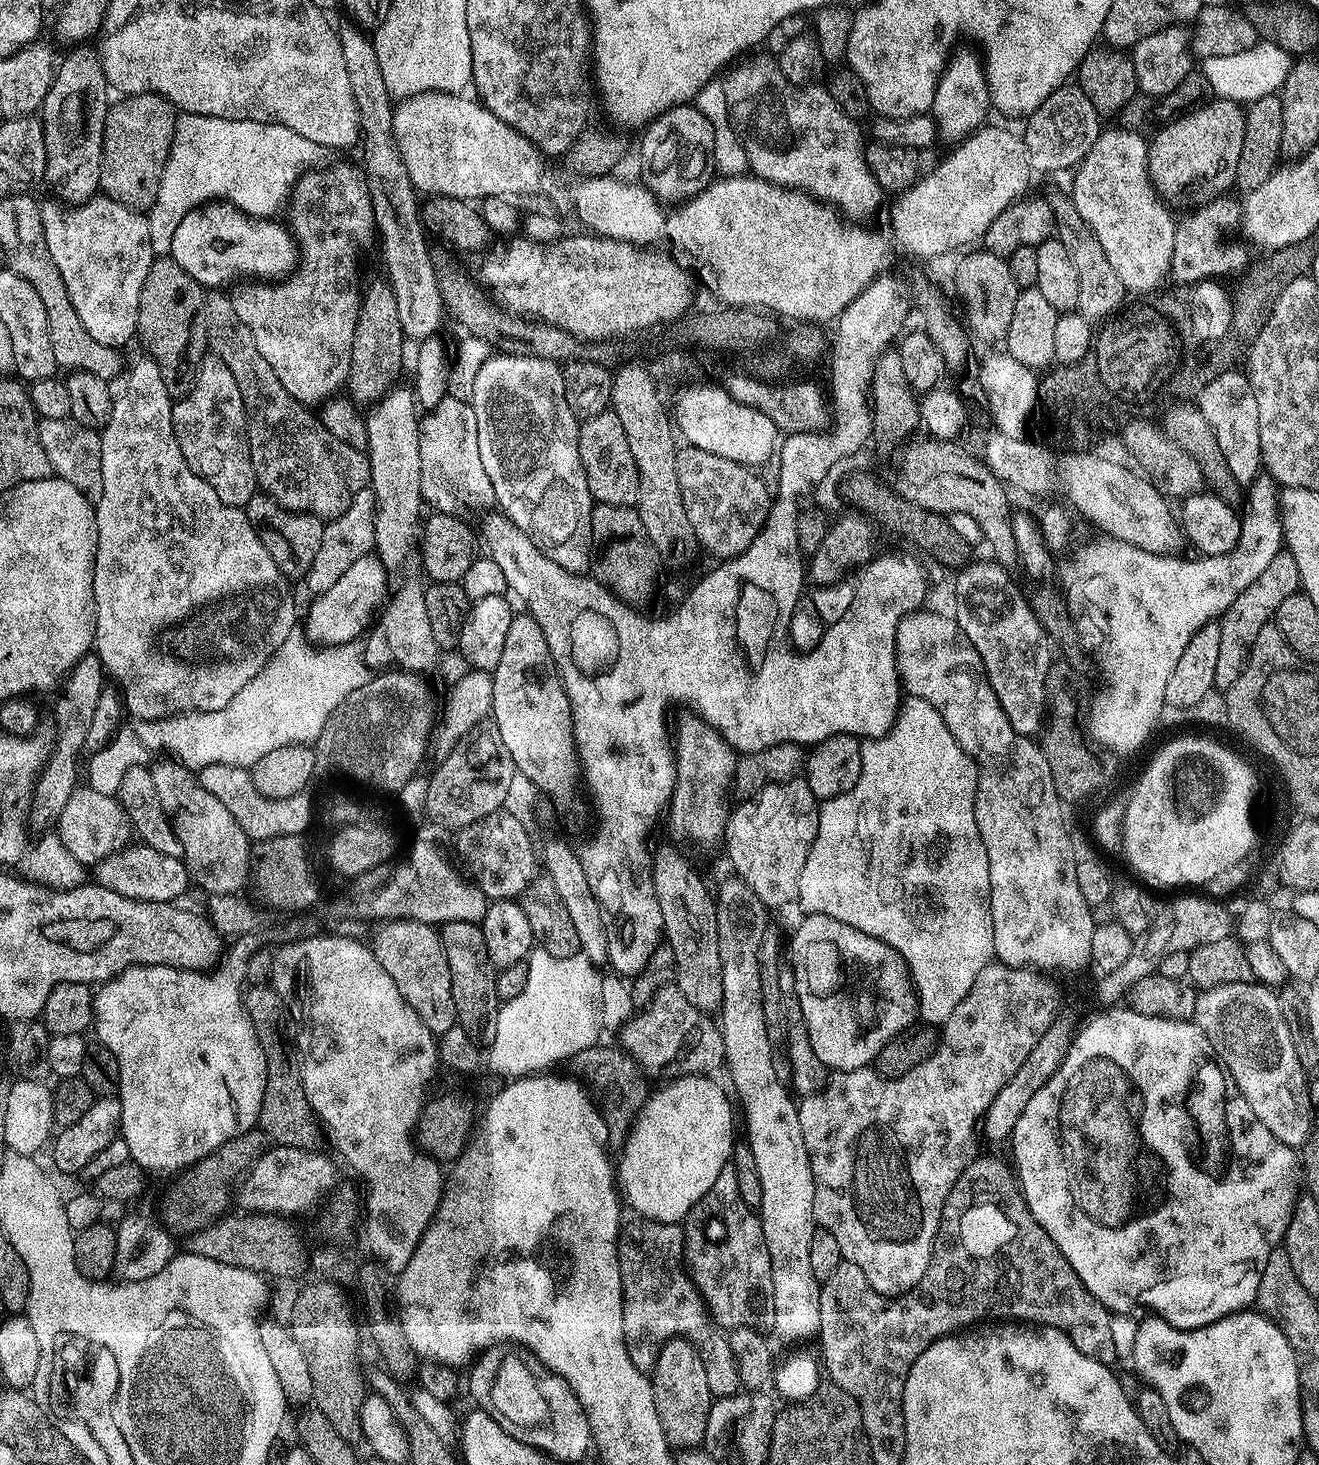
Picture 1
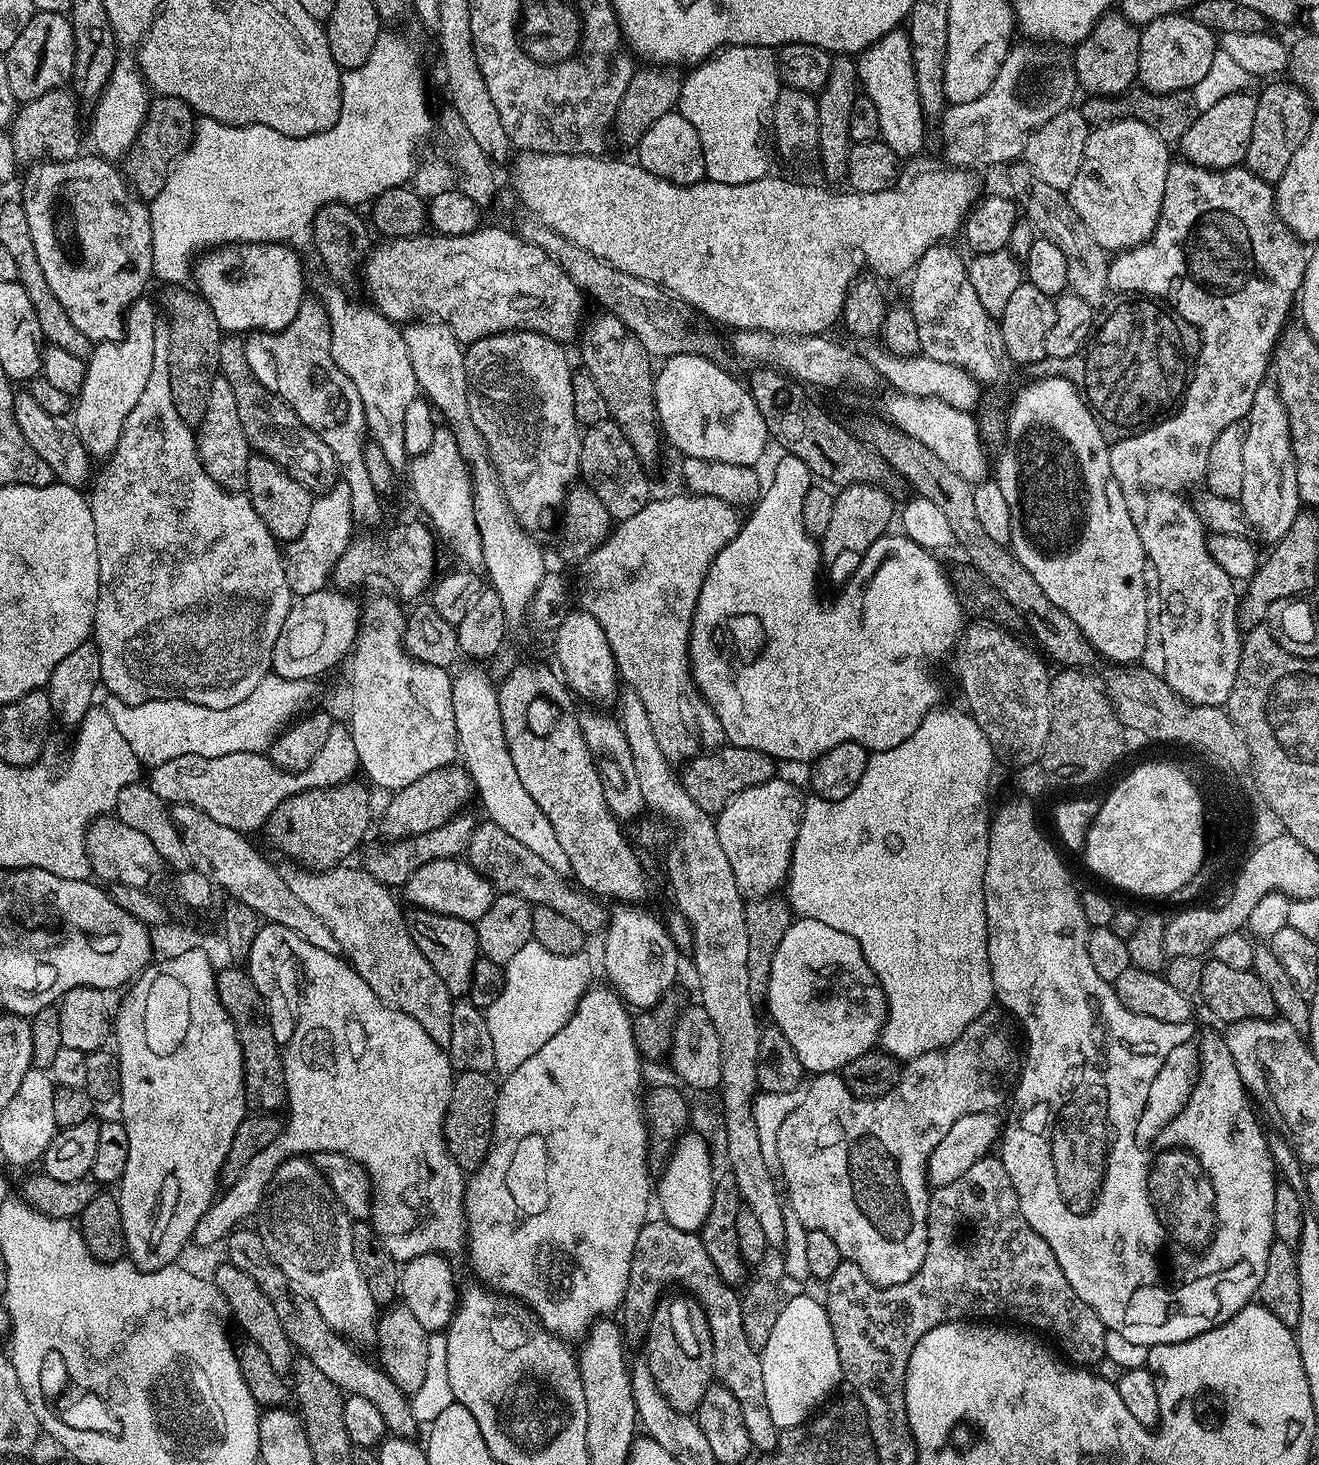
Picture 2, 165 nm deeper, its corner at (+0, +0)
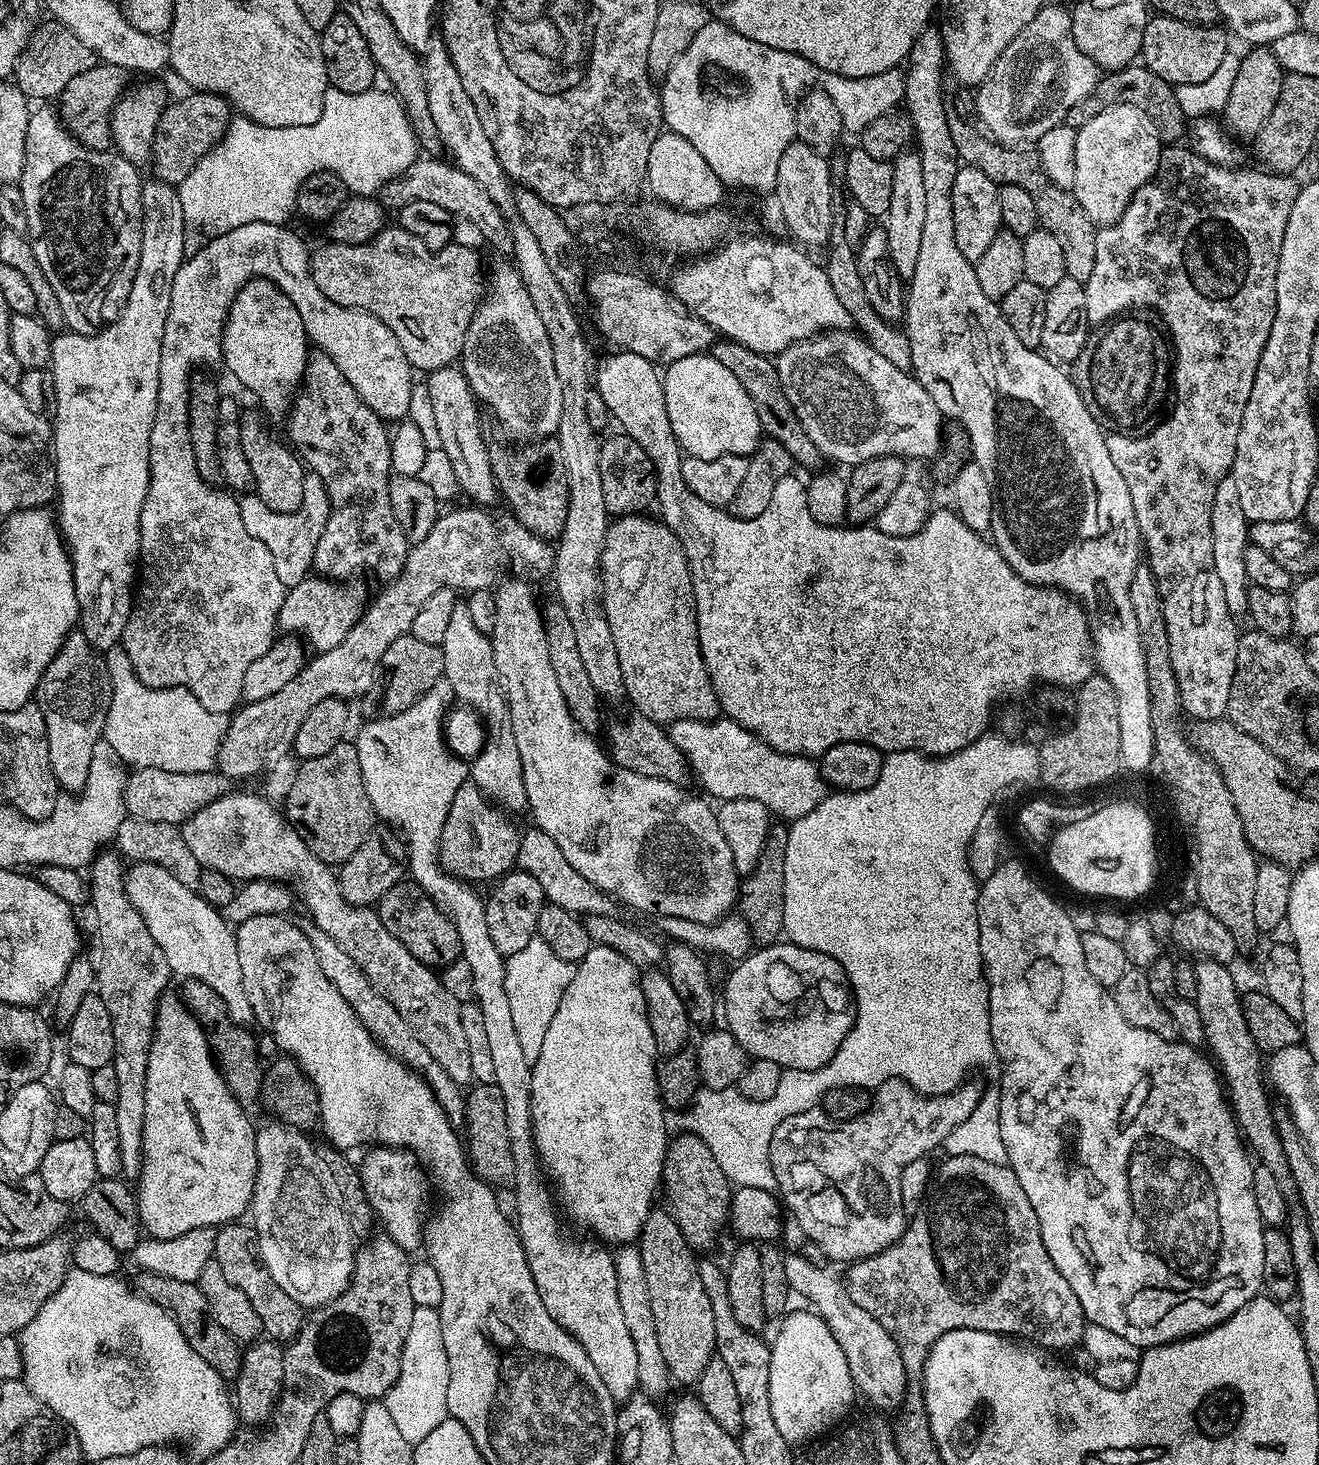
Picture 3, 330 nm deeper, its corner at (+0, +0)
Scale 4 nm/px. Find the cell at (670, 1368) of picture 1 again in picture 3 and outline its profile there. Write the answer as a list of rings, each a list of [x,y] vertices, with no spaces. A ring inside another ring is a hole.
[[[667,1210],[648,1213],[644,1230],[638,1237],[638,1247],[645,1264],[659,1349],[668,1373],[676,1384],[695,1385],[702,1370],[706,1370],[706,1362],[714,1359],[716,1351],[716,1319],[710,1298],[702,1286],[697,1253],[686,1242],[678,1222],[674,1222]]]

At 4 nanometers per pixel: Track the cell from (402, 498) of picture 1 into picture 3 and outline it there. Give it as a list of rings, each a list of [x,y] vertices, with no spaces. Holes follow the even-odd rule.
[[[250,222],[246,226],[238,226],[221,236],[211,237],[207,242],[201,244],[204,245],[193,256],[191,253],[185,259],[184,265],[178,270],[178,274],[174,274],[174,286],[170,290],[170,314],[166,314],[166,330],[162,330],[162,362],[158,362],[158,402],[154,410],[154,426],[150,430],[150,486],[146,494],[146,502],[142,506],[142,518],[140,519],[139,580],[138,587],[134,592],[132,613],[126,622],[122,647],[124,653],[130,658],[130,666],[134,666],[134,674],[146,686],[151,688],[185,688],[187,692],[194,694],[194,698],[198,698],[198,702],[202,702],[202,706],[206,706],[206,710],[228,714],[241,703],[246,670],[258,658],[261,658],[266,650],[270,650],[273,641],[277,639],[276,623],[278,622],[278,614],[284,605],[286,589],[284,583],[279,580],[277,572],[274,571],[274,558],[270,558],[270,550],[266,550],[266,546],[262,546],[262,542],[258,542],[258,538],[250,538],[246,525],[242,522],[239,499],[223,487],[207,484],[202,478],[202,474],[198,474],[198,466],[194,466],[194,450],[190,450],[190,414],[188,413],[188,392],[192,388],[194,379],[192,371],[202,367],[203,364],[212,364],[215,360],[217,363],[223,357],[224,323],[228,317],[230,306],[234,302],[238,290],[242,290],[242,286],[246,286],[248,282],[257,278],[271,280],[282,290],[282,294],[286,294],[286,298],[290,298],[290,302],[294,302],[298,314],[302,314],[302,326],[306,330],[309,341],[319,351],[334,358],[334,366],[338,366],[338,370],[342,370],[342,374],[346,374],[346,382],[350,382],[350,386],[354,386],[358,398],[362,398],[362,402],[366,402],[366,406],[370,406],[370,410],[374,410],[374,414],[378,414],[381,420],[400,422],[407,417],[410,410],[411,390],[414,385],[414,379],[412,379],[414,369],[406,358],[406,354],[402,354],[402,346],[398,346],[398,338],[394,338],[392,331],[381,320],[374,318],[369,312],[363,312],[361,308],[338,306],[338,302],[330,302],[330,298],[326,298],[326,294],[322,294],[322,290],[318,290],[318,282],[314,282],[314,274],[312,273],[310,248],[307,248],[303,238],[298,233],[291,232],[288,226],[271,224],[270,222]]]

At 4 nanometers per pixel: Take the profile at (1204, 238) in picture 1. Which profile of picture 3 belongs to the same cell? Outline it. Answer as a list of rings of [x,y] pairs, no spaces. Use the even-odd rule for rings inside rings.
[[[1168,146],[1160,153],[1160,171],[1155,176],[1150,178],[1150,182],[1146,182],[1146,186],[1142,186],[1134,194],[1134,198],[1130,202],[1130,206],[1126,206],[1126,210],[1122,214],[1122,218],[1118,218],[1112,224],[1105,224],[1097,231],[1096,241],[1094,242],[1094,271],[1090,274],[1090,278],[1084,281],[1084,289],[1086,290],[1086,314],[1088,315],[1088,323],[1092,326],[1100,326],[1105,322],[1111,321],[1117,314],[1124,314],[1129,311],[1131,304],[1145,304],[1148,308],[1157,308],[1158,311],[1164,315],[1162,324],[1170,333],[1170,344],[1174,349],[1174,403],[1171,405],[1170,411],[1166,419],[1160,423],[1158,427],[1152,432],[1147,432],[1144,436],[1126,436],[1123,434],[1108,434],[1105,435],[1106,450],[1110,450],[1110,459],[1113,460],[1114,466],[1118,466],[1118,474],[1122,474],[1122,479],[1126,481],[1126,490],[1130,490],[1130,502],[1134,502],[1134,518],[1138,518],[1138,526],[1140,527],[1140,539],[1142,541],[1143,551],[1146,553],[1147,565],[1151,568],[1156,581],[1158,582],[1158,590],[1160,596],[1164,599],[1164,617],[1166,618],[1166,634],[1170,638],[1170,662],[1174,666],[1174,678],[1178,678],[1178,692],[1180,694],[1180,706],[1185,713],[1192,715],[1193,721],[1197,720],[1218,720],[1221,719],[1228,711],[1228,703],[1230,702],[1230,686],[1234,682],[1234,670],[1236,669],[1236,659],[1238,658],[1238,642],[1241,638],[1241,633],[1236,632],[1236,624],[1238,624],[1237,617],[1230,614],[1230,606],[1226,606],[1226,593],[1222,590],[1222,581],[1218,578],[1218,570],[1214,570],[1214,538],[1210,534],[1210,512],[1214,506],[1214,492],[1218,490],[1218,482],[1222,482],[1224,476],[1229,475],[1232,471],[1232,463],[1236,457],[1238,450],[1238,430],[1242,430],[1242,414],[1246,410],[1246,402],[1250,402],[1250,390],[1254,390],[1254,374],[1258,374],[1258,362],[1262,358],[1262,350],[1266,346],[1266,338],[1270,338],[1270,326],[1274,326],[1274,310],[1276,309],[1276,275],[1278,274],[1278,258],[1282,250],[1282,238],[1286,235],[1286,222],[1290,222],[1290,210],[1294,206],[1294,198],[1298,198],[1301,185],[1296,184],[1296,176],[1292,174],[1277,174],[1267,170],[1259,170],[1255,172],[1252,168],[1240,168],[1241,166],[1225,166],[1223,164],[1215,164],[1206,158],[1202,158],[1196,152],[1192,151],[1188,146]]]

